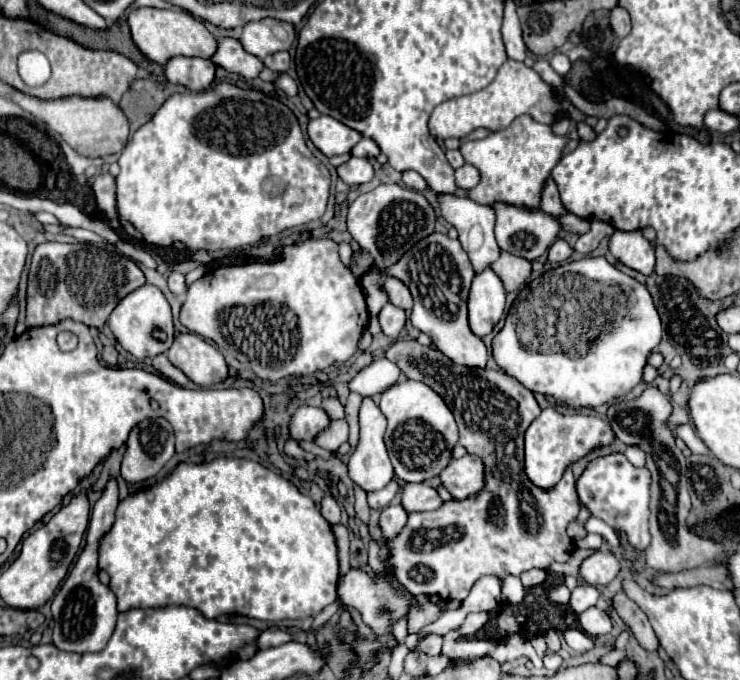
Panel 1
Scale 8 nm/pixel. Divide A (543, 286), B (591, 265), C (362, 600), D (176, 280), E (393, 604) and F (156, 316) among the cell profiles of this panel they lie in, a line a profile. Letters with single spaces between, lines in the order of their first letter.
A B
C E
D
F

